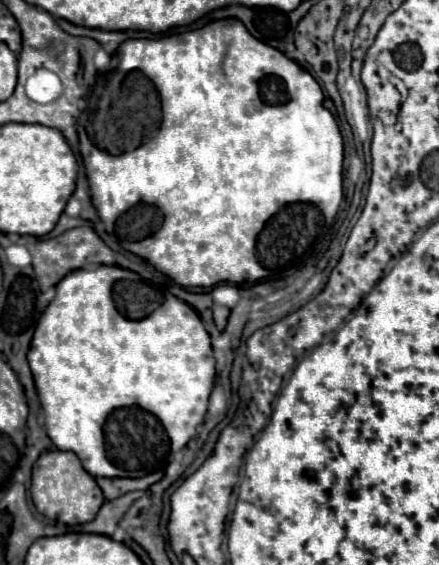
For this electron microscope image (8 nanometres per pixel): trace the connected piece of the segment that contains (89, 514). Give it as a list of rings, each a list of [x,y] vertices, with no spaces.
[[[49,451],[43,453],[37,463],[33,465],[33,479],[31,479],[31,499],[37,511],[53,521],[61,521],[65,525],[79,525],[93,521],[99,507],[105,503],[103,493],[95,479],[85,473],[79,457],[71,451]]]

